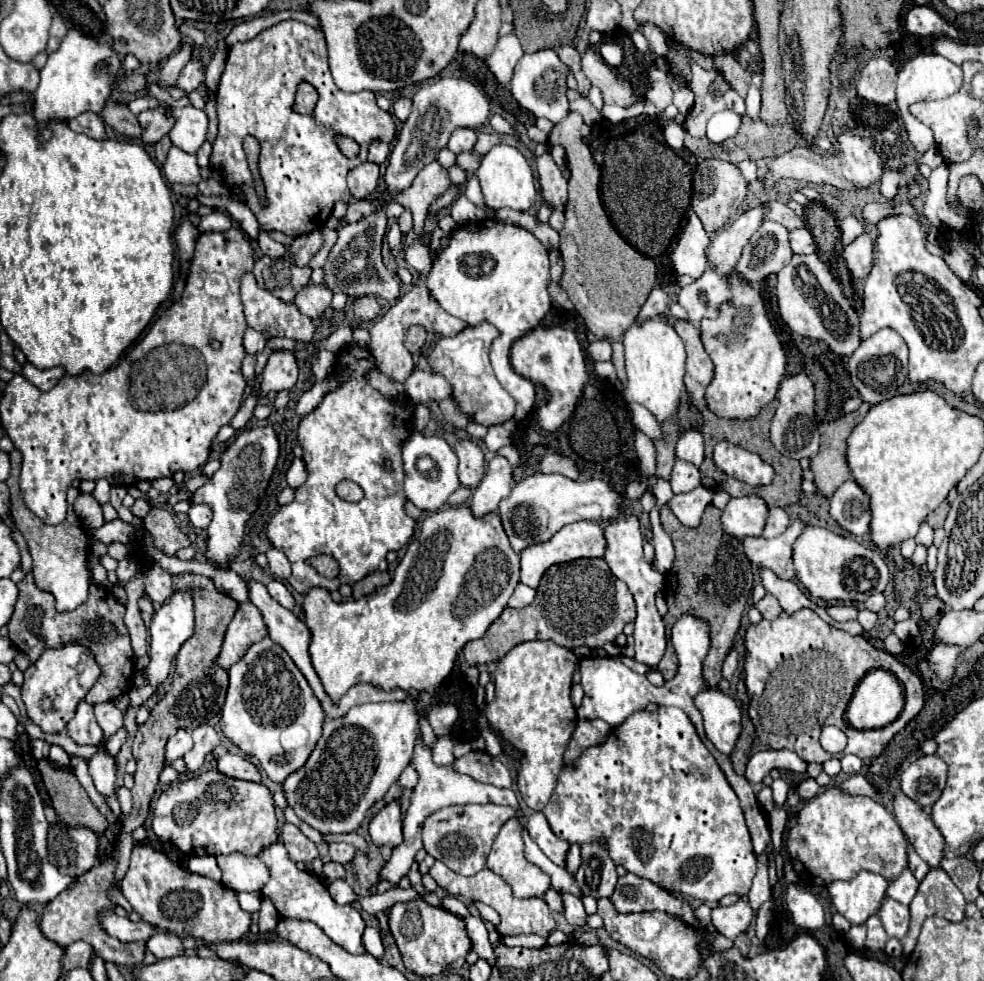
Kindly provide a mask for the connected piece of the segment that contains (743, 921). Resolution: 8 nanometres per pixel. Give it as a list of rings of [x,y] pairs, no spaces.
[[[743,897],[731,906],[717,906],[711,912],[714,927],[719,933],[732,940],[747,930],[752,917],[753,910],[749,902],[745,902]]]

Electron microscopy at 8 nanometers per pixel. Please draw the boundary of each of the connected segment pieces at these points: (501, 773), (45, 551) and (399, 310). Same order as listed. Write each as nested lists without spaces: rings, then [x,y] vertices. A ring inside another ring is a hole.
[[[470,751],[468,755],[456,759],[454,767],[460,773],[470,773],[474,779],[480,779],[482,783],[502,785],[502,787],[512,785],[508,769],[496,757],[488,755],[486,751]]]
[[[12,451],[10,453],[10,463],[12,463],[12,471],[10,471],[10,477],[6,479],[6,485],[12,493],[12,519],[14,519],[14,525],[16,529],[24,535],[26,539],[26,545],[28,545],[28,551],[32,555],[32,561],[34,561],[34,583],[38,589],[42,591],[48,591],[54,595],[56,599],[56,611],[64,613],[64,611],[74,611],[76,607],[80,607],[86,597],[88,597],[88,587],[90,587],[90,573],[86,569],[86,557],[88,557],[88,537],[84,535],[86,531],[82,529],[74,509],[72,509],[72,503],[74,499],[78,497],[78,489],[70,487],[68,489],[68,517],[66,521],[62,521],[60,525],[46,525],[46,523],[40,523],[40,519],[26,509],[22,497],[20,497],[20,489],[18,489],[18,477],[20,477],[20,463],[22,463],[22,457],[20,457],[20,451]]]
[[[416,273],[416,283],[414,287],[404,295],[400,297],[390,309],[388,313],[374,323],[374,327],[370,329],[370,353],[374,355],[374,361],[376,365],[380,365],[380,369],[384,369],[384,373],[388,373],[388,377],[392,377],[394,381],[400,381],[404,383],[404,379],[414,371],[415,363],[412,355],[404,347],[404,337],[406,337],[406,331],[412,327],[412,325],[420,325],[424,327],[426,331],[434,331],[438,335],[456,335],[460,329],[466,327],[464,321],[460,321],[458,317],[446,313],[440,303],[428,293],[428,287],[426,285],[426,277]]]

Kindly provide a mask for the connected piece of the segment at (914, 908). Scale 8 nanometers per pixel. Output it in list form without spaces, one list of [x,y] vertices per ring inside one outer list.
[[[940,867],[930,869],[930,873],[918,887],[918,895],[910,903],[910,929],[906,937],[900,939],[904,955],[910,955],[914,951],[920,927],[926,917],[938,915],[948,921],[962,921],[964,907],[966,907],[964,895],[950,881],[950,877]]]

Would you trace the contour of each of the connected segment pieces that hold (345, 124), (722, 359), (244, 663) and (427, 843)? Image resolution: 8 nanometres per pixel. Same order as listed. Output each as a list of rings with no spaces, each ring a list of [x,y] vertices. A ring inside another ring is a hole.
[[[280,21],[258,33],[254,39],[236,43],[230,47],[226,57],[226,67],[220,77],[220,85],[216,91],[216,111],[218,111],[218,135],[212,145],[210,165],[220,171],[224,183],[234,189],[240,187],[246,199],[248,209],[256,215],[262,231],[282,231],[290,237],[300,237],[314,229],[322,229],[332,213],[334,203],[350,201],[350,191],[346,185],[346,175],[352,167],[366,161],[368,145],[376,139],[390,143],[396,135],[396,125],[388,111],[382,111],[376,105],[376,95],[372,91],[360,93],[344,93],[340,91],[330,75],[328,69],[328,55],[326,55],[326,41],[320,29],[314,29],[302,21]],[[308,81],[316,87],[320,99],[314,107],[312,115],[298,115],[294,111],[294,95],[298,83]],[[336,135],[350,137],[360,145],[360,153],[356,159],[340,159],[340,149],[336,145]],[[244,137],[256,137],[260,141],[260,175],[266,185],[268,207],[260,207],[256,191],[252,187],[252,173],[248,169],[248,161],[242,149]]]
[[[736,273],[728,277],[734,301],[720,309],[716,319],[700,321],[700,339],[714,363],[714,379],[706,387],[708,409],[724,419],[754,419],[776,397],[784,375],[786,355],[766,315],[764,299],[752,285],[744,285]]]
[[[268,637],[254,643],[248,649],[248,653],[238,663],[234,663],[228,671],[230,671],[230,685],[220,717],[220,727],[224,735],[240,751],[254,757],[260,763],[260,769],[268,775],[268,779],[272,779],[274,783],[284,783],[288,775],[298,771],[308,761],[318,739],[322,737],[322,723],[326,715],[320,707],[320,701],[316,699],[308,681],[298,671],[298,667],[288,657],[288,653]]]
[[[462,805],[440,809],[424,823],[424,849],[428,855],[432,855],[436,861],[444,863],[456,873],[466,877],[476,875],[480,869],[484,869],[484,861],[496,833],[514,815],[514,809],[500,805]]]

